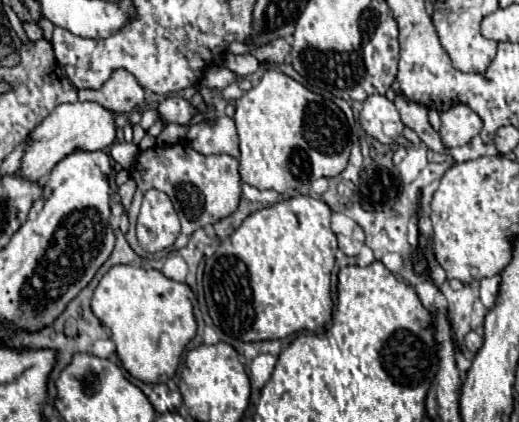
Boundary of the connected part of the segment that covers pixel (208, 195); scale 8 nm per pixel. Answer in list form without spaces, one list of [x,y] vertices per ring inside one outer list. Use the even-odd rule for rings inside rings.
[[[172,144],[172,146],[154,146],[146,152],[142,152],[136,162],[130,168],[130,176],[136,182],[136,192],[132,206],[130,206],[130,230],[126,234],[128,244],[136,254],[142,258],[149,258],[151,254],[142,250],[136,239],[136,216],[139,215],[144,192],[150,188],[162,190],[170,196],[174,208],[178,210],[180,222],[182,222],[182,232],[178,240],[174,242],[174,248],[184,248],[198,228],[204,228],[208,224],[214,224],[226,216],[230,216],[240,202],[240,174],[238,174],[238,160],[228,156],[228,154],[212,154],[204,156],[198,154],[190,148],[190,144]],[[180,186],[190,186],[190,188],[180,188]]]

